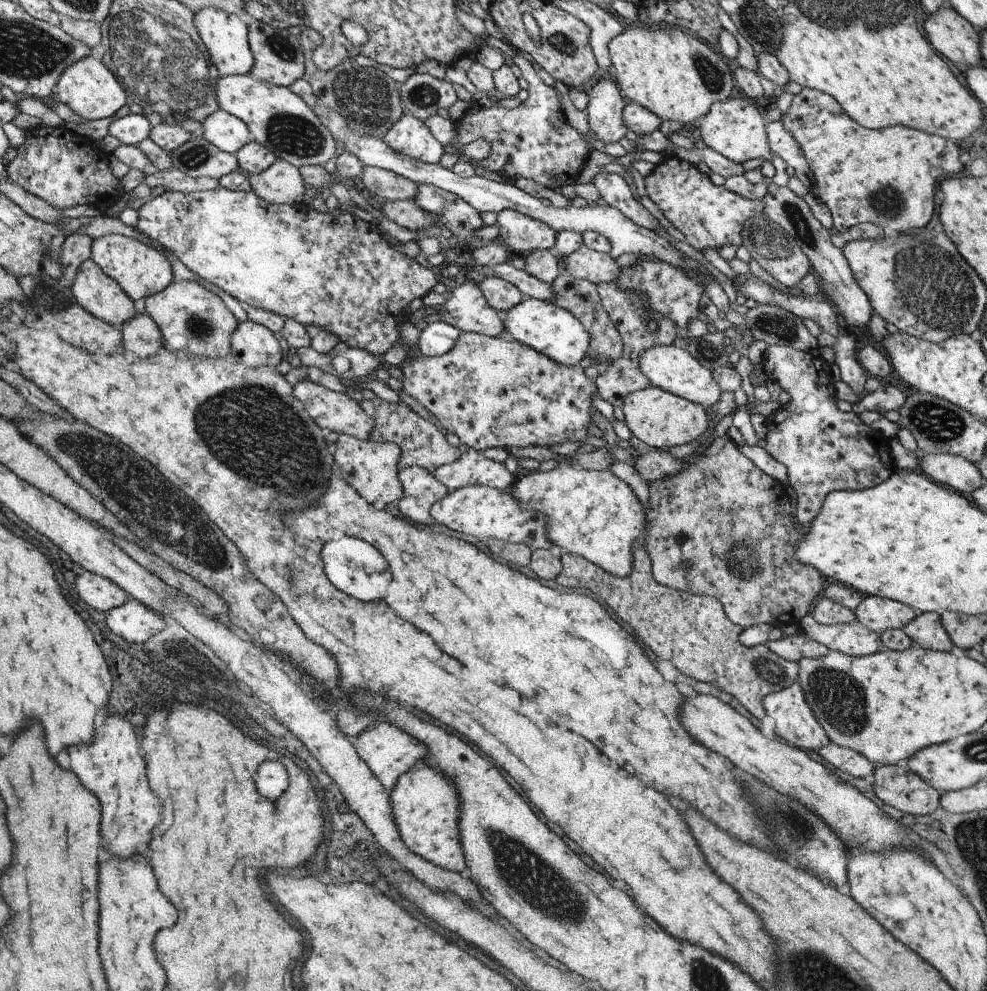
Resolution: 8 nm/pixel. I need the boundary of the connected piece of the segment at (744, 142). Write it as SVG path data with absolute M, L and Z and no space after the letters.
M731 97L724 102L714 102L710 112L698 120L700 126L696 131L702 137L702 142L729 161L737 164L758 158L772 161L774 154L768 143L764 112L761 108L756 108L750 99Z

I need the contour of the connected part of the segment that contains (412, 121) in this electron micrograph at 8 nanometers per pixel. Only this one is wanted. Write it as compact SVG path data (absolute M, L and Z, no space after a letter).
M405 112L384 136L384 142L414 160L426 163L440 163L445 154L444 146L432 135L423 120Z

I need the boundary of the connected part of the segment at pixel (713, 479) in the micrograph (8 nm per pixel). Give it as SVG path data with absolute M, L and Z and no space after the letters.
M728 434L716 437L712 444L699 456L687 462L687 465L675 475L652 481L649 485L647 532L645 537L645 551L651 560L651 569L654 578L664 586L673 589L686 590L693 595L710 595L716 597L723 606L726 616L737 625L747 629L748 627L768 623L783 627L784 625L799 624L812 611L814 604L822 595L822 590L827 585L824 577L817 568L801 563L796 556L797 544L803 539L804 532L794 527L793 514L796 513L795 505L786 492L787 487L778 479L765 474L752 461L750 461L740 450L738 445L730 439Z

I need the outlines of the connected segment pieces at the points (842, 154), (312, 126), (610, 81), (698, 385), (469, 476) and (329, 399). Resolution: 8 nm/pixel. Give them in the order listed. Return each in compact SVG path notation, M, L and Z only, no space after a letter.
M806 87L794 95L790 110L781 116L781 122L800 144L810 164L815 181L811 191L830 210L836 233L846 234L851 226L864 222L874 223L892 235L925 228L934 216L936 180L958 174L965 168L960 164L960 150L954 141L902 125L864 128L852 120L832 96L815 89Z
M242 74L220 75L214 88L219 109L229 112L229 114L246 123L246 126L249 126L251 140L272 151L277 159L290 162L292 166L298 166L298 168L303 165L325 165L328 160L334 161L337 142L334 140L333 134L330 134L330 130L322 124L317 114L314 114L313 109L308 107L306 102L300 96L291 92L288 87L275 86L262 79L255 78L253 75Z
M609 71L611 76L598 80L592 88L586 90L590 98L590 102L585 109L588 112L590 130L605 145L630 137L630 131L622 118L625 102L617 88L612 71Z
M652 346L639 357L639 367L649 378L651 386L660 387L666 392L685 398L693 403L698 403L706 410L711 410L720 400L723 390L713 377L713 371L708 370L699 360L696 360L684 348L678 346Z
M469 448L453 463L439 466L433 475L448 490L455 491L470 485L484 485L498 490L511 488L514 476L506 470L504 463L484 457L481 451Z
M304 379L304 382L293 386L294 394L306 402L306 410L312 415L314 422L323 430L331 430L337 433L346 433L362 440L370 440L375 425L374 419L362 408L360 402L352 399L346 393L328 390L324 386L312 384Z

